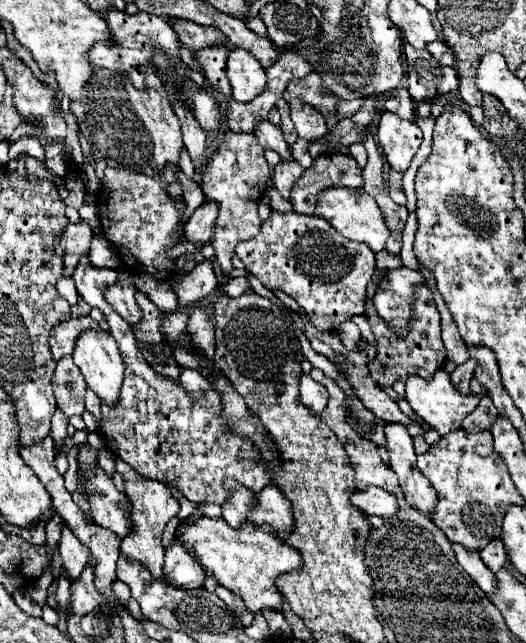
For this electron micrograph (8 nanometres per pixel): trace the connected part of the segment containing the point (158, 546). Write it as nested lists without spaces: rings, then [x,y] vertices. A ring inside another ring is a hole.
[[[116,458],[116,472],[122,474],[124,482],[126,482],[126,490],[124,494],[130,498],[132,502],[132,534],[128,538],[122,540],[122,552],[132,558],[132,560],[138,560],[142,562],[150,574],[154,578],[160,578],[162,576],[162,566],[164,566],[164,550],[162,550],[162,532],[168,524],[168,520],[178,514],[180,510],[180,504],[178,500],[170,494],[168,486],[162,484],[162,482],[156,482],[156,480],[146,480],[142,478],[140,474],[136,474],[124,460]]]

